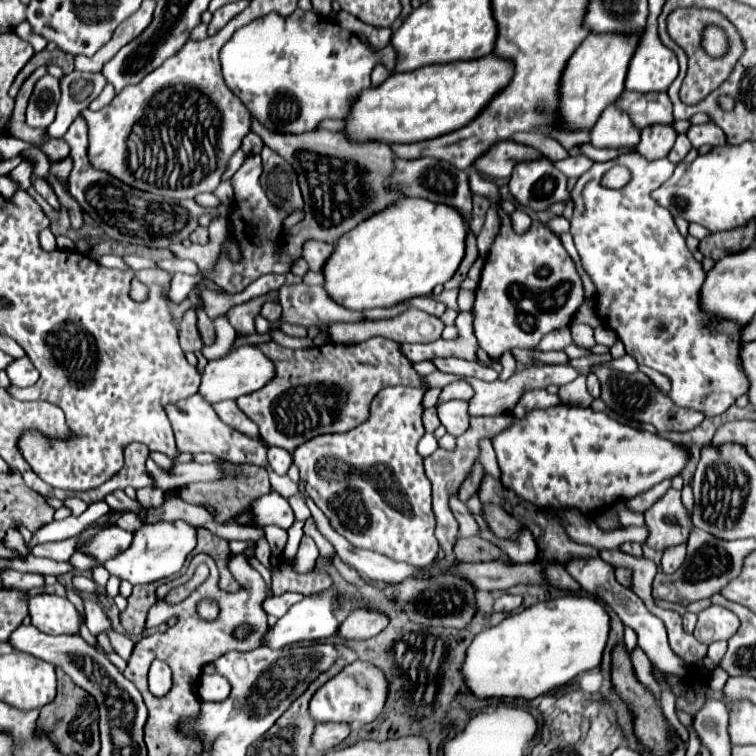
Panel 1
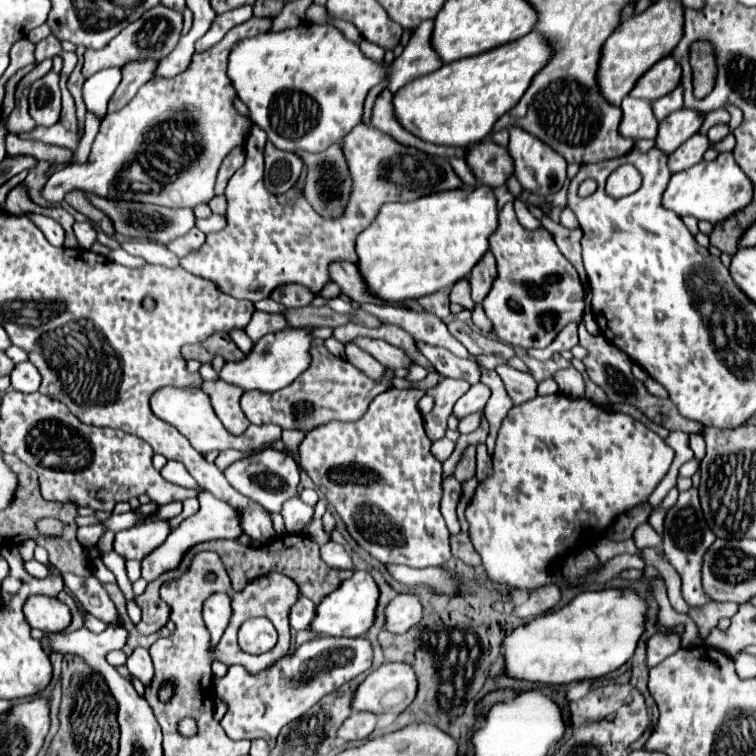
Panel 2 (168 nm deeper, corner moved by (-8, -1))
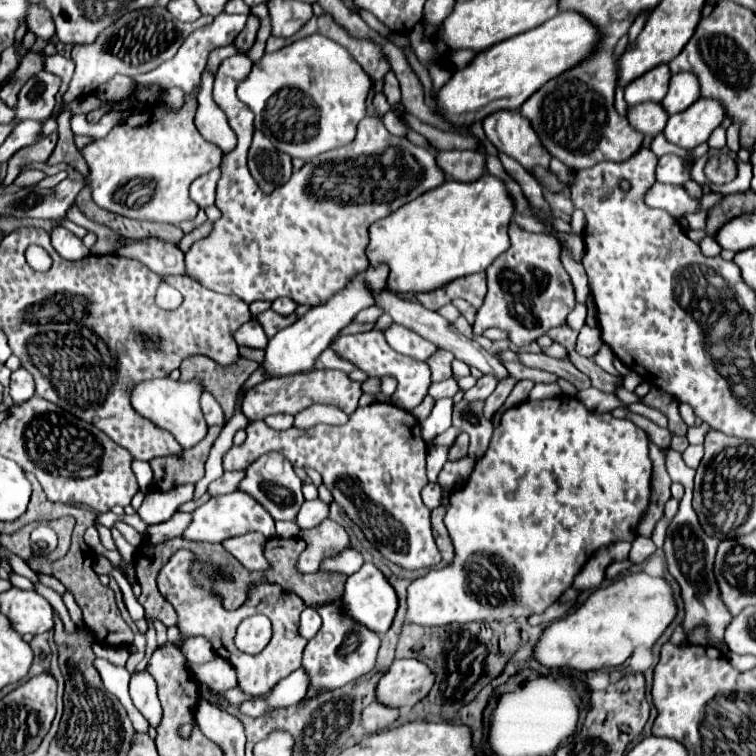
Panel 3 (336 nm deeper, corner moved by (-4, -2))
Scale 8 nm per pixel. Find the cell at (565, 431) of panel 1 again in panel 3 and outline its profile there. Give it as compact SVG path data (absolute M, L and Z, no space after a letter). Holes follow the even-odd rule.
M570 395L542 401L528 399L508 409L466 485L450 495L444 523L456 549L454 563L412 581L406 621L432 627L544 613L572 585L572 579L594 551L610 543L634 541L634 529L650 501L650 479L648 437L630 419L592 413Z

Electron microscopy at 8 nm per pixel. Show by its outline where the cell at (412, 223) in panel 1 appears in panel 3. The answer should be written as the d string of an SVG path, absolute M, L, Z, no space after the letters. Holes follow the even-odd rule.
M482 175L472 183L446 181L372 223L366 257L372 267L386 265L390 269L386 279L390 291L414 295L436 291L460 277L484 271L510 247L506 229L512 213L512 199L494 175Z

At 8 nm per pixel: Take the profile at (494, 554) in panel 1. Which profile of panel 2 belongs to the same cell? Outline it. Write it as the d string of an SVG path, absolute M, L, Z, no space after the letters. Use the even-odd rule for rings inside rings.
M460 532L456 536L450 536L450 546L452 546L452 556L454 558L460 558L464 564L468 566L480 566L480 556L476 554L470 538L468 538L468 532Z

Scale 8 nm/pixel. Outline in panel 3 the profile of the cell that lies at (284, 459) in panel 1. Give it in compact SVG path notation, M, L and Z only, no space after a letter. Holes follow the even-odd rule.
M268 453L268 455L262 455L260 459L256 459L252 465L248 465L246 469L246 475L244 479L240 481L238 489L252 495L256 501L262 503L262 507L278 521L294 521L296 517L296 511L300 509L300 503L304 501L302 497L302 481L300 477L294 473L292 465L288 463L288 459L284 459L284 455L280 453Z

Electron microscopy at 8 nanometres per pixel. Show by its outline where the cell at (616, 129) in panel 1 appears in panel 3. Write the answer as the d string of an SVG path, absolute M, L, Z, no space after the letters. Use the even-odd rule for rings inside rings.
M654 101L628 107L626 117L636 131L650 137L656 137L664 129L664 109L660 103L654 103Z

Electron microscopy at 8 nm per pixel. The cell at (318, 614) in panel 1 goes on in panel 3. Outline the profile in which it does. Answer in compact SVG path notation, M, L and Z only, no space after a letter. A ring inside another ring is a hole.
M364 563L360 571L356 571L354 575L348 577L348 581L344 585L344 595L340 597L340 609L352 621L364 625L366 629L370 629L378 635L384 635L384 631L388 631L388 627L394 619L394 613L398 609L398 599L396 599L392 585L386 581L386 577L372 563Z

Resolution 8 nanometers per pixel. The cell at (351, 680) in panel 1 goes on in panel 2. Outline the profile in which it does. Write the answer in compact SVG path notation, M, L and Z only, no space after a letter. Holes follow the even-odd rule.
M388 662L372 672L356 690L354 712L400 714L416 698L416 674L412 666Z

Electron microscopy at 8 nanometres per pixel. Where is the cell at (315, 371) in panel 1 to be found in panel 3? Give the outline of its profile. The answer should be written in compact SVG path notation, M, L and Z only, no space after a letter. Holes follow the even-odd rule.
M314 369L308 373L288 375L288 377L280 377L280 379L266 379L262 383L258 383L244 395L242 413L246 415L246 419L258 421L258 419L266 419L268 415L276 415L276 413L296 415L316 403L324 403L324 405L334 405L334 407L342 409L346 415L352 415L358 407L358 399L360 399L360 383L352 381L344 371Z

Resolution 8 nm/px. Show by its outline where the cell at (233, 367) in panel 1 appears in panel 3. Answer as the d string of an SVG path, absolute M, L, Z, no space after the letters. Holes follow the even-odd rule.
M368 267L364 273L356 275L354 281L344 291L336 293L326 303L312 307L294 325L278 331L268 341L268 345L264 349L264 353L266 353L264 361L260 363L260 367L264 369L268 379L310 371L312 365L316 363L318 355L332 343L332 339L338 335L338 331L342 327L346 327L360 309L374 305L374 295L372 293L380 291L380 289L384 289L384 267Z

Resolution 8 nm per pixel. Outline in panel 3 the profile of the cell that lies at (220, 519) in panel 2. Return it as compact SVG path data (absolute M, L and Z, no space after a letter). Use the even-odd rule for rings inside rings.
M234 491L234 493L228 493L228 495L212 497L204 505L194 509L192 521L186 527L186 531L182 533L182 539L222 543L228 537L244 535L244 533L250 533L250 531L260 531L264 537L274 537L276 535L274 519L268 515L268 511L264 511L264 507L256 499L252 499L250 495L246 495L242 491Z

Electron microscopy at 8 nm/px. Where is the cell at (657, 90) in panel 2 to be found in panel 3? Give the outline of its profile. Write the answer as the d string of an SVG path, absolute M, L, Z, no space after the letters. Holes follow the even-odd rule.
M668 65L654 67L648 71L648 75L642 75L640 79L634 79L626 89L624 97L628 105L638 105L644 101L656 101L660 103L668 91L668 81L670 81L670 69Z

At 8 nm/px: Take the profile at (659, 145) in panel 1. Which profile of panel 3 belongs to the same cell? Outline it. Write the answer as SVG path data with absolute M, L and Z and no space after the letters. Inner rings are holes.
M698 99L686 111L670 115L664 137L682 149L692 149L704 143L710 133L722 123L724 109L714 99Z

